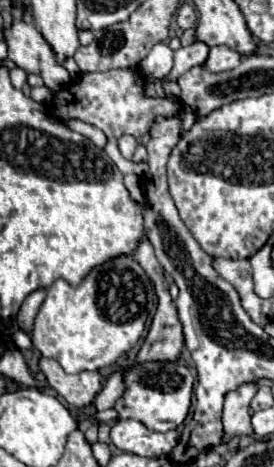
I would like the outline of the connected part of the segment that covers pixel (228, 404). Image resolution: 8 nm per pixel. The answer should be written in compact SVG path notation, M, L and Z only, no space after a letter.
M242 383L230 391L224 401L224 441L234 435L252 435L250 423L250 401L258 391L258 383Z

